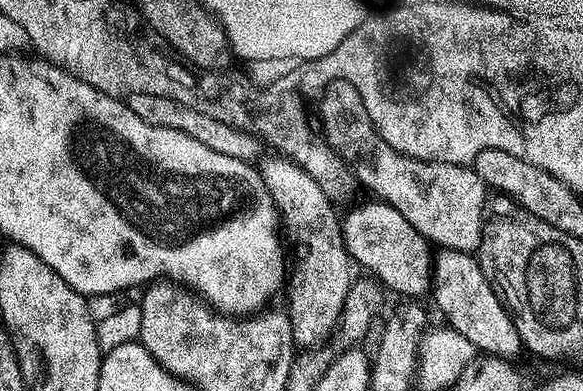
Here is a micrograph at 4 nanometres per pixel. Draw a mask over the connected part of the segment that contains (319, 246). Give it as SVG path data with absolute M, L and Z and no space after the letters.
M266 159L259 171L282 212L284 223L286 220L294 238L302 244L297 270L291 274L290 286L292 280L293 284L287 315L291 322L294 345L305 350L317 349L329 343L337 330L348 290L355 281L354 269L351 267L349 251L345 248L345 236L341 233L338 209L329 201L327 194L319 190L319 182L315 182L315 178L311 178L304 168L292 160L277 159Z

